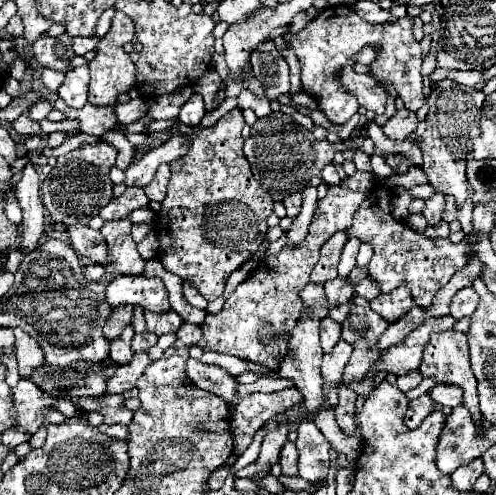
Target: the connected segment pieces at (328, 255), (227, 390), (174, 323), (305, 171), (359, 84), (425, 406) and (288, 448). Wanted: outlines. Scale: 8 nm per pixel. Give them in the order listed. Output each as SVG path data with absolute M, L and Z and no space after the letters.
M337 233L321 247L321 257L317 265L311 271L311 283L325 283L337 277L337 265L339 265L339 255L343 251L343 245L347 243L345 233Z
M189 359L189 363L185 365L185 371L187 371L189 379L197 387L223 397L227 403L235 401L239 381L233 375L229 375L227 371L223 371L221 367L217 367L217 365L203 365L201 361Z
M145 311L145 321L147 321L147 331L155 335L165 335L165 333L175 333L183 319L175 311L167 311L165 315L157 315L151 311Z
M271 113L267 117L257 119L255 125L251 125L251 137L245 141L245 157L251 163L251 171L255 179L273 195L275 201L283 201L285 195L291 195L295 191L303 191L305 185L321 173L325 165L333 161L335 151L341 149L361 149L367 155L373 153L373 141L371 139L355 139L351 145L345 143L329 143L327 139L317 141L309 129L299 125L293 117L285 113Z
M349 61L341 71L341 81L347 91L357 95L359 105L373 111L373 113L385 113L387 93L385 89L369 75L359 75L353 71L353 61Z
M421 395L419 399L413 399L409 401L409 409L407 409L407 415L405 415L405 425L409 429L415 429L419 427L419 423L433 411L433 399L429 399L429 395Z
M287 441L287 443L283 445L283 449L281 449L281 461L279 461L279 465L281 465L281 475L297 477L297 457L299 457L299 453L297 453L295 443Z

